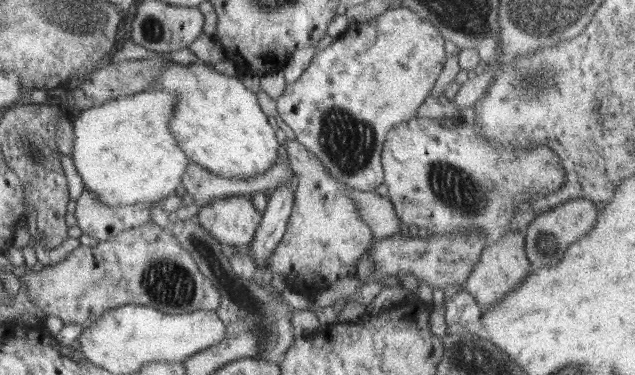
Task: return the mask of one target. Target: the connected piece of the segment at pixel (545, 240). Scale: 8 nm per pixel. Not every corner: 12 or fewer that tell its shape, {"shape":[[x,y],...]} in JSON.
{"shape":[[583,198],[541,212],[524,229],[526,255],[555,266],[590,234],[598,208]]}

